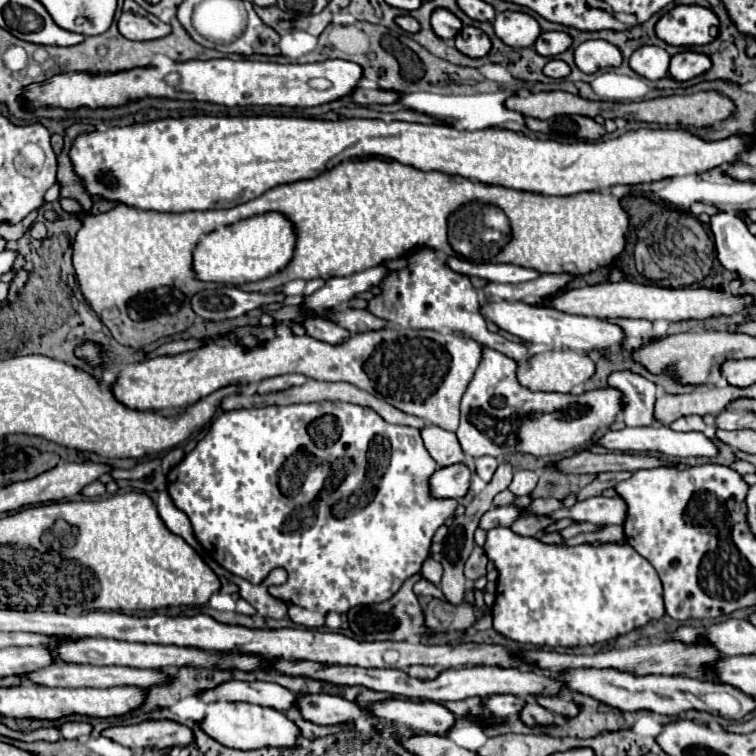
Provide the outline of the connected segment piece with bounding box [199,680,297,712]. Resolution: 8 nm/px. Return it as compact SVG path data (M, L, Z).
M225 682L199 696L203 702L241 700L275 710L297 710L297 694L271 682Z

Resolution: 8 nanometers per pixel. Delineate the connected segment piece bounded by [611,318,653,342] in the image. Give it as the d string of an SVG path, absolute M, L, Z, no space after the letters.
M619 318L619 320L611 320L611 322L619 324L625 330L627 338L633 340L633 342L647 340L647 338L653 336L653 324L647 322L647 320L621 320Z

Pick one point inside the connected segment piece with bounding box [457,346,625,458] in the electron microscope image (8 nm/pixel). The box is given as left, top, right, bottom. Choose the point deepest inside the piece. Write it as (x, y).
(497, 413)

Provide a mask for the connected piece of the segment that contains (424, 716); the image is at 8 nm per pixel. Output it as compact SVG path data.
M385 700L375 702L369 710L383 720L409 726L419 732L445 734L455 724L455 714L439 702L411 702L411 700Z

